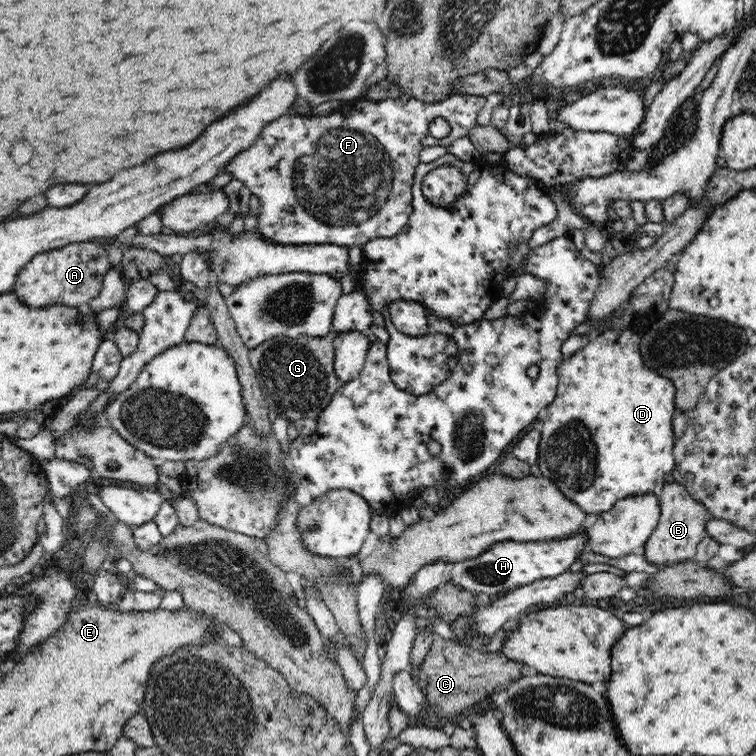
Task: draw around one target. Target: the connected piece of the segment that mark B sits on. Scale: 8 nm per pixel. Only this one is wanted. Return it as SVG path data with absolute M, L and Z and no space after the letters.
M673 481L662 486L657 503L660 509L659 519L654 532L644 543L641 553L648 564L660 568L686 562L689 557L695 556L697 544L707 536L705 522L710 517L703 504L696 502L681 484Z

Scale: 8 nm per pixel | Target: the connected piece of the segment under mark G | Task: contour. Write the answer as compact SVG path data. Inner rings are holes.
M334 334L290 337L275 336L249 349L249 359L257 372L257 383L271 412L277 412L290 422L299 418L316 418L330 402L332 394L342 384L336 376Z

